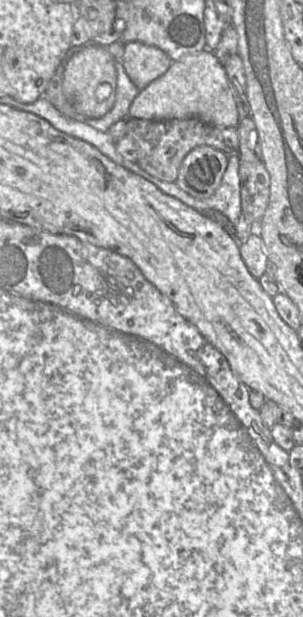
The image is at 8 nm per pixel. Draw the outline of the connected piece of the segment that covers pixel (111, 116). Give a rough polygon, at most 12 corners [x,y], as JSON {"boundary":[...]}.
{"boundary":[[115,58],[117,90],[113,108],[100,118],[86,119],[104,132],[128,116],[139,89]]}

